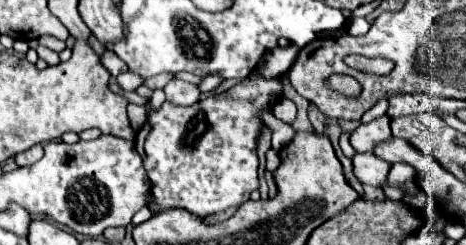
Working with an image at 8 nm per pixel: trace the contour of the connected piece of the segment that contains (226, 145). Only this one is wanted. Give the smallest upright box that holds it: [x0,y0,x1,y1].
[135,70,283,218]

